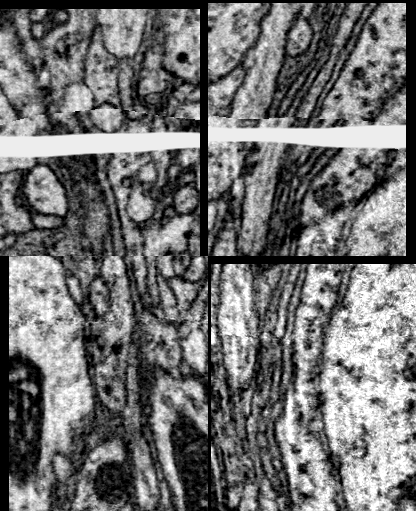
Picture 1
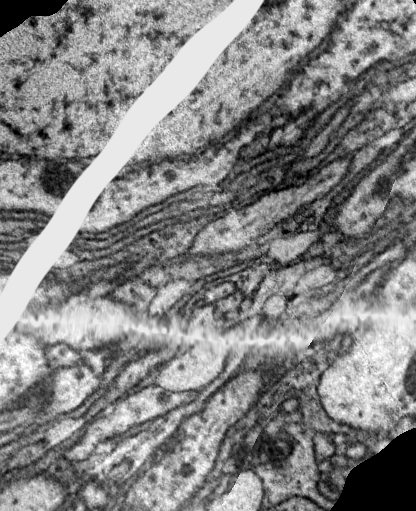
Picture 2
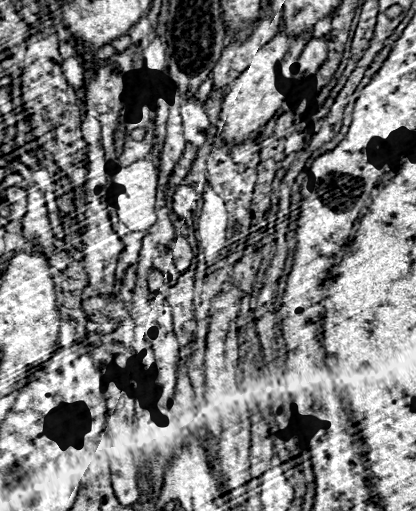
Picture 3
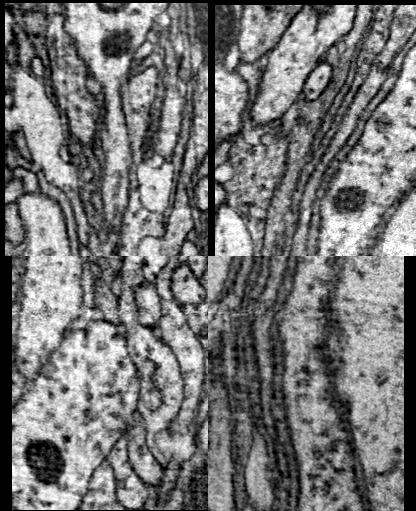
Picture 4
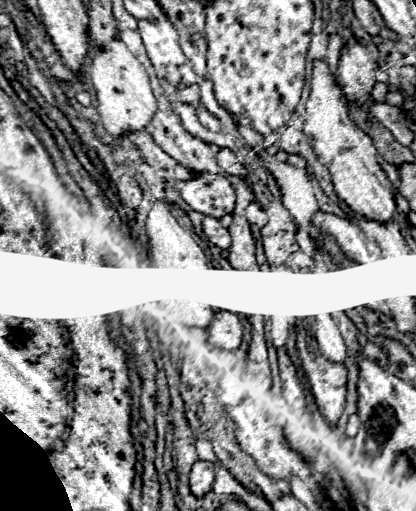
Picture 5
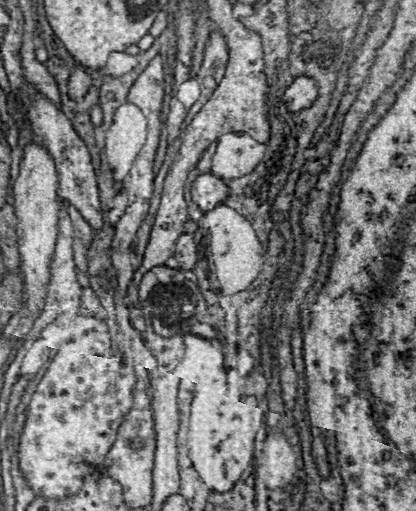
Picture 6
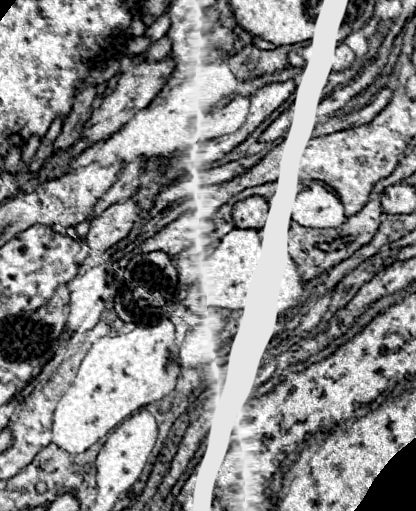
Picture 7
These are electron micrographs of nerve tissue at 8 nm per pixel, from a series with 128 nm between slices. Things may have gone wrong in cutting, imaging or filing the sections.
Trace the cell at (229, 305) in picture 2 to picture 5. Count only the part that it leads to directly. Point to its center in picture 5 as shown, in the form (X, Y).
(213, 195)

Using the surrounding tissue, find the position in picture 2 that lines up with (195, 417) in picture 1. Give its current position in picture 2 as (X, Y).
(347, 221)

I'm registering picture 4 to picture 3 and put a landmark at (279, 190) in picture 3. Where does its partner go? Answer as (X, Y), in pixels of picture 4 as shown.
(287, 201)

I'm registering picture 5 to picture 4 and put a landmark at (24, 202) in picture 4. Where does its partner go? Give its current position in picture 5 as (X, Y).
(392, 185)

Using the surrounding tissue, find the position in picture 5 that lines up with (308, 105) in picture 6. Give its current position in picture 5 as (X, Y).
(185, 464)

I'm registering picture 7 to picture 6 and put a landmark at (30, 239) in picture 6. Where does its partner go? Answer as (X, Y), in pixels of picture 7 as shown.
(73, 147)

